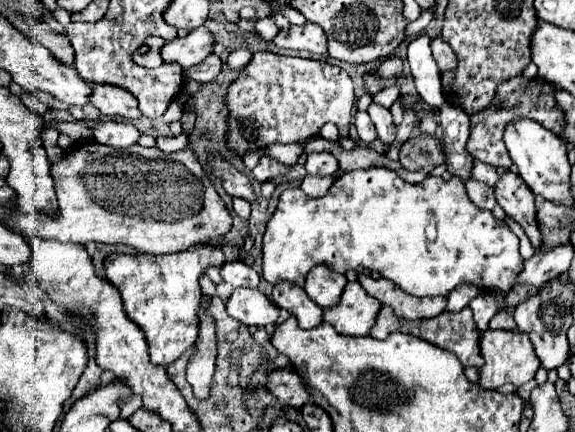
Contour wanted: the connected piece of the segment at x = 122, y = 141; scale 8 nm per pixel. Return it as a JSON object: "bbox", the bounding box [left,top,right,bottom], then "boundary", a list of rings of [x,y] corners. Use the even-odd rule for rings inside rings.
{"bbox":[93,119,139,149],"boundary":[[[105,119],[105,121],[101,121],[101,123],[97,123],[93,127],[93,137],[95,137],[95,141],[99,141],[103,145],[111,145],[111,147],[123,149],[123,147],[129,147],[129,145],[137,143],[139,131],[131,123]]]}

